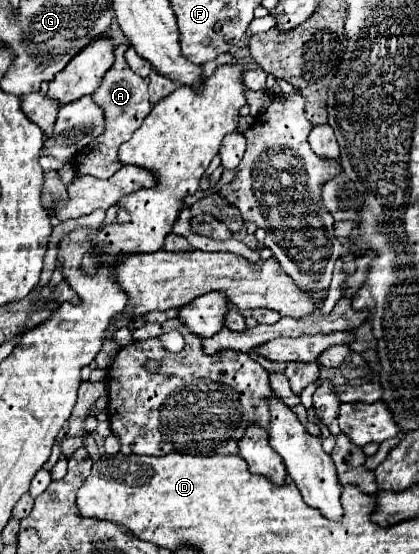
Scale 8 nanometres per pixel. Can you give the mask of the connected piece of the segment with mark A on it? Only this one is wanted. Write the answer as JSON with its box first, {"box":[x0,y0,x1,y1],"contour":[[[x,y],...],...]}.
{"box":[72,42,152,178],"contour":[[[124,42],[114,50],[116,60],[114,60],[112,68],[104,74],[100,88],[92,94],[96,104],[100,104],[100,108],[106,114],[106,130],[104,130],[102,136],[92,140],[80,154],[74,156],[72,164],[74,164],[76,174],[90,174],[90,176],[98,176],[98,178],[110,178],[120,168],[120,162],[116,160],[120,144],[130,140],[130,136],[142,126],[144,118],[152,110],[152,104],[148,100],[148,84],[144,82],[144,78],[140,78],[136,72],[132,72],[130,66],[126,64],[124,52],[128,48],[130,48],[130,44]]]}

